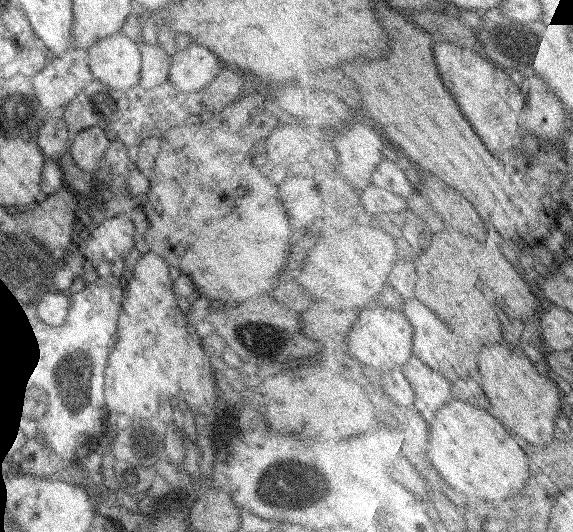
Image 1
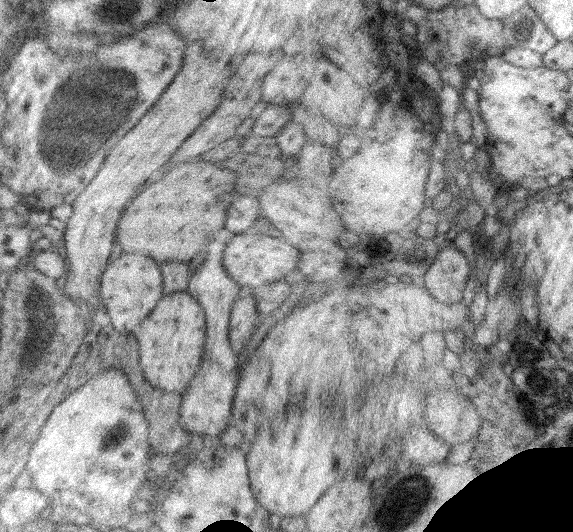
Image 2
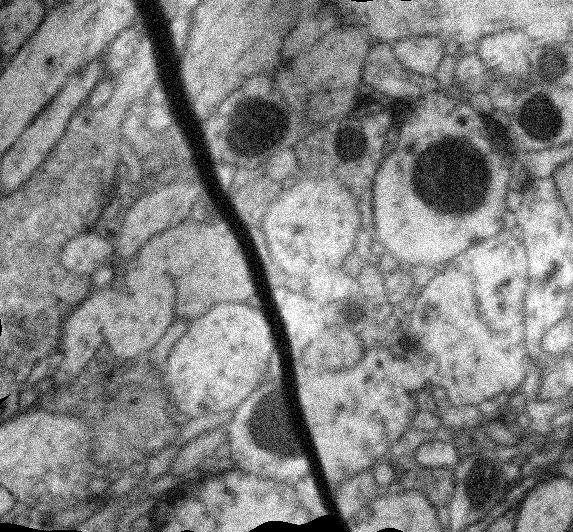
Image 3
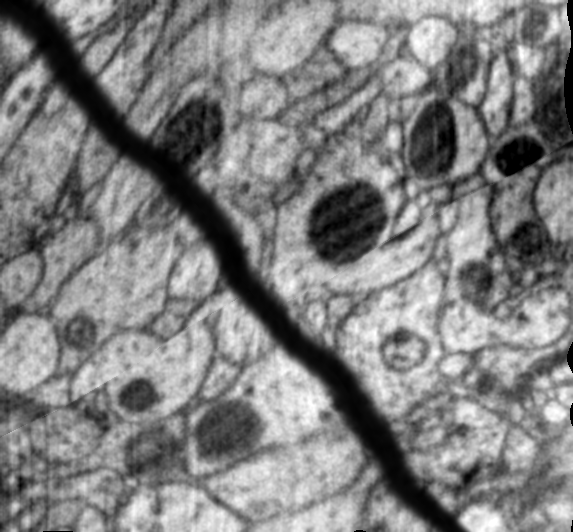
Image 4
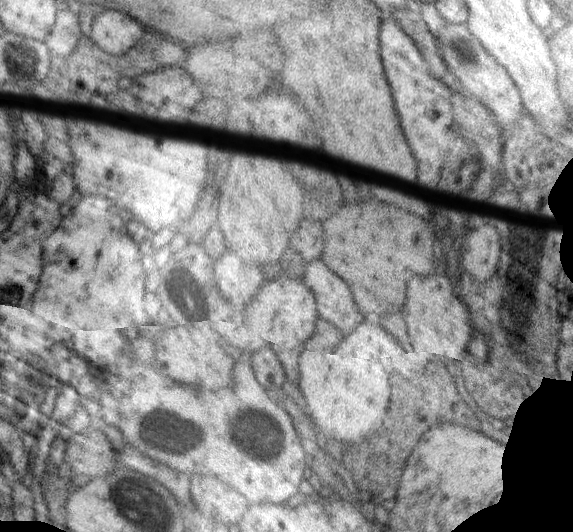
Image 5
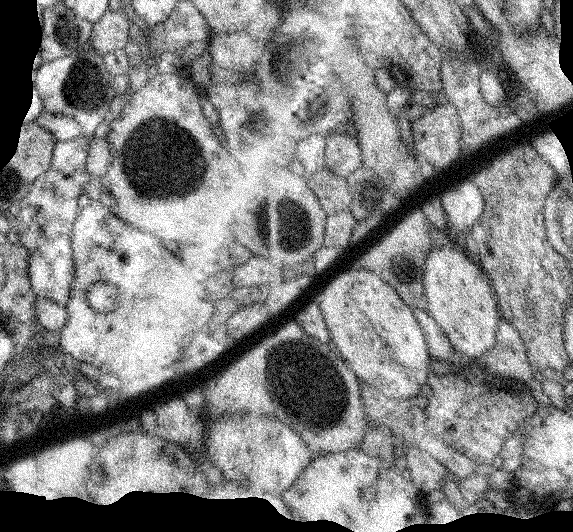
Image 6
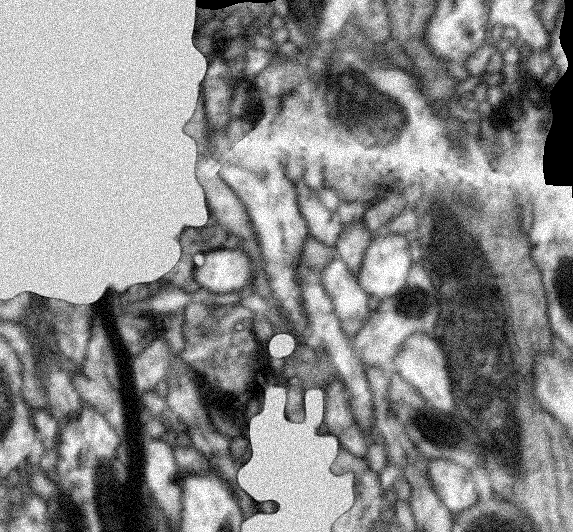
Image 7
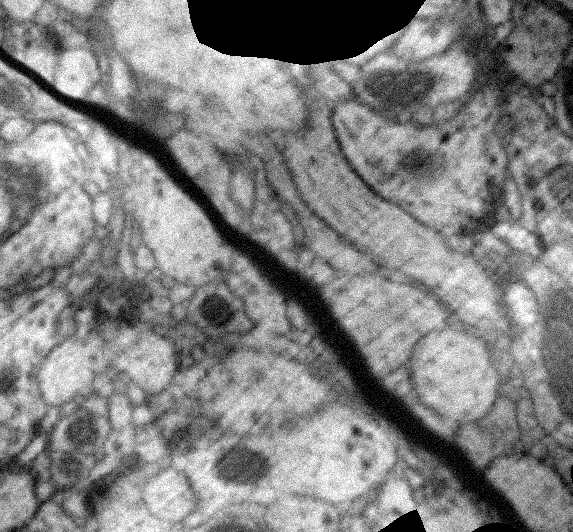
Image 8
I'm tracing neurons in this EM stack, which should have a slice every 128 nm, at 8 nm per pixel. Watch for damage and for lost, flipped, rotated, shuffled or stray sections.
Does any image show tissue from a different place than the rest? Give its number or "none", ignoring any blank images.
7

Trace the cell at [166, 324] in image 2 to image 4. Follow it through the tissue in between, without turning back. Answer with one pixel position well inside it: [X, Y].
[160, 369]

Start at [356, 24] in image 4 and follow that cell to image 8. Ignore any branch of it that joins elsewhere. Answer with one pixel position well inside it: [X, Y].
[74, 71]

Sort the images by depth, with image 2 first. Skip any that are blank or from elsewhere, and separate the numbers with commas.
2, 8, 1, 5, 3, 6, 4

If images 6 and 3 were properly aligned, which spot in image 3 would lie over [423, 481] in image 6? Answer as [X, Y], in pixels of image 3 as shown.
[169, 493]

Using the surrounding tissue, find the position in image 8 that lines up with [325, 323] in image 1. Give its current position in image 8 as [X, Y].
[258, 299]

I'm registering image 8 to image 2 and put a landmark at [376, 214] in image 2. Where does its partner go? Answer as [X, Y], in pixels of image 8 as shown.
[207, 265]

